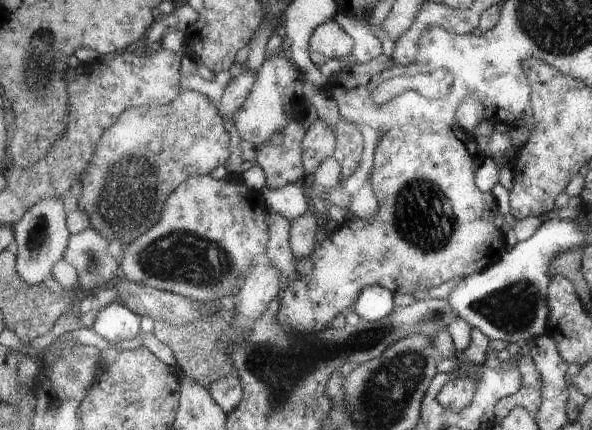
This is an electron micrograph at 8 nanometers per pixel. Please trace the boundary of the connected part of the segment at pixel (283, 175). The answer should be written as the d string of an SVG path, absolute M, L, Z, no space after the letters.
M290 121L282 132L283 144L272 147L263 144L255 160L266 174L267 187L280 189L288 184L302 184L308 174L303 166L302 142L307 130L300 121Z

